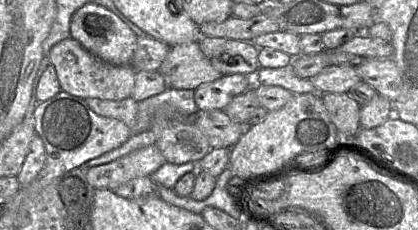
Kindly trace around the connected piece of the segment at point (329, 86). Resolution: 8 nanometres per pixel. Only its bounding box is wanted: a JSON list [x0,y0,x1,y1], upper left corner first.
[311,65,361,95]

